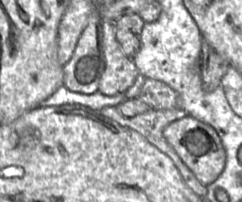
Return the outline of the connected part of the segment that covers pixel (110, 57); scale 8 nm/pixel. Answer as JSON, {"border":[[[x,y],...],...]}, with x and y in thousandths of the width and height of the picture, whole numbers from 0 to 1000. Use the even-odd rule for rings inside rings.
{"border":[[[426,104],[434,347],[405,450],[438,475],[512,465],[574,376],[550,297],[504,252],[475,173],[479,104]]]}

